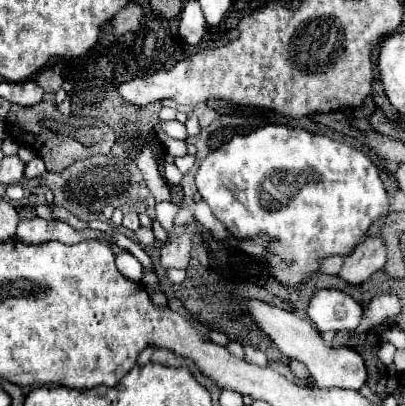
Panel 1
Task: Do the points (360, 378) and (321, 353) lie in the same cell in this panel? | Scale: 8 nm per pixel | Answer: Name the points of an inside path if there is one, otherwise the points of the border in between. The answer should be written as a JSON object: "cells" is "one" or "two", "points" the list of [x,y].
{"cells":"one","points":[[351,378]]}

